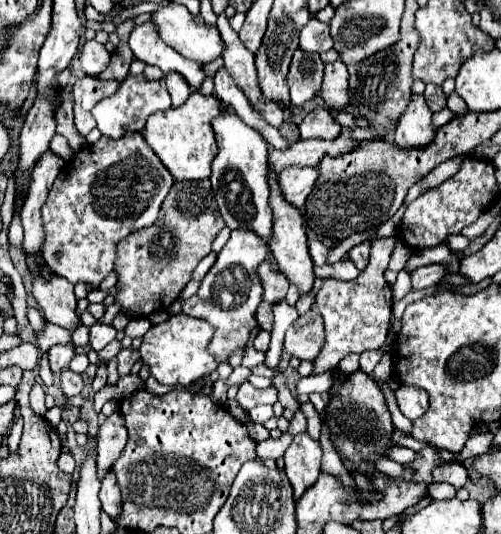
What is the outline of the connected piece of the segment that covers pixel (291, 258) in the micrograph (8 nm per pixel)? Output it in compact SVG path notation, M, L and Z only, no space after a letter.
M269 173L269 187L271 187L271 197L269 197L269 203L271 203L271 209L273 209L273 237L271 237L271 243L269 243L269 249L271 249L271 255L275 259L275 263L281 267L283 275L289 279L289 283L295 283L295 287L299 289L299 295L305 297L313 291L313 283L315 283L315 263L309 255L309 239L307 239L307 233L305 233L305 225L303 225L303 217L299 211L295 211L289 203L283 203L283 195L279 195L279 187L275 187L275 175Z

